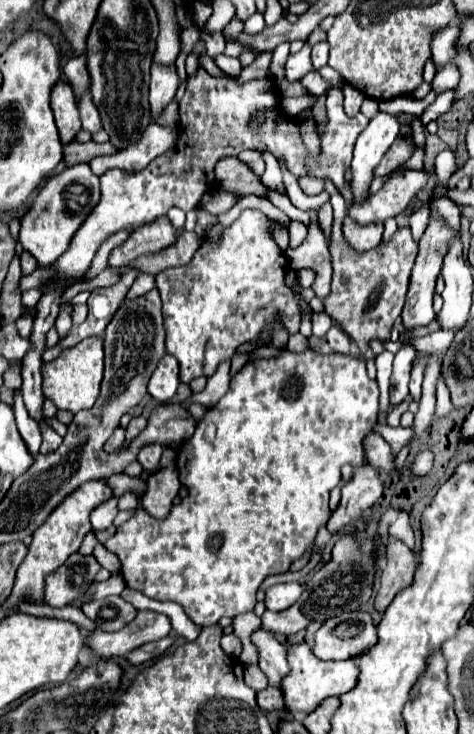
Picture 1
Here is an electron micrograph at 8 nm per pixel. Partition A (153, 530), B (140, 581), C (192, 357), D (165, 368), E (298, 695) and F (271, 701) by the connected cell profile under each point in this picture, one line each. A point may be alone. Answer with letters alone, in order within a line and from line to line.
A B
C
D
E
F

